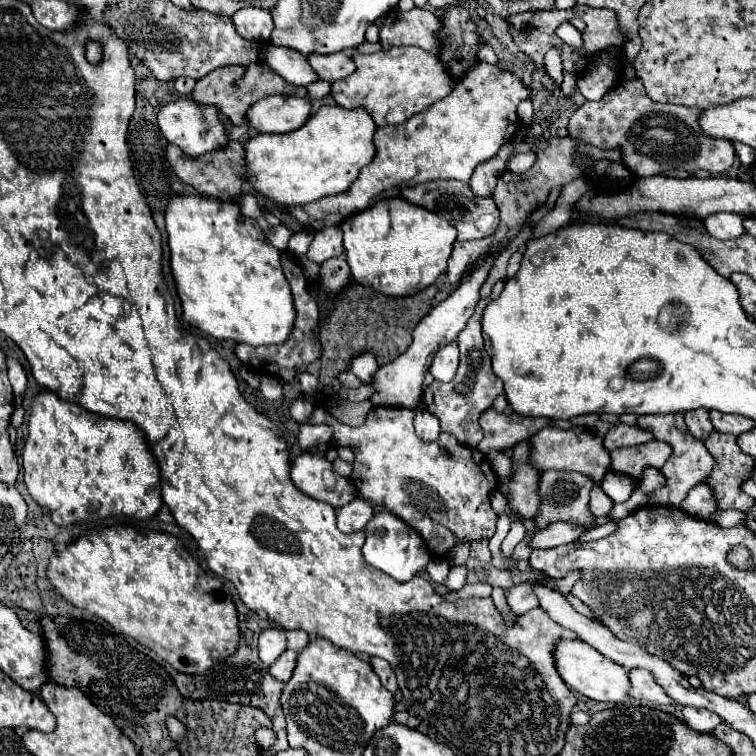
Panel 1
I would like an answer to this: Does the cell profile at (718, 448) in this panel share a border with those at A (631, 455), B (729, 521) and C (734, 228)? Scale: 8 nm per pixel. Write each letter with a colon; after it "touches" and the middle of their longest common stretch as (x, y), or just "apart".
A: apart
B: touches (732, 509)
C: apart

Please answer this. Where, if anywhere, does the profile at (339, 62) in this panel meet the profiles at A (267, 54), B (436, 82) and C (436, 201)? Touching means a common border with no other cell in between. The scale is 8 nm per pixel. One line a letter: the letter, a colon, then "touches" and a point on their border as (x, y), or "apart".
A: touches (312, 68)
B: touches (351, 73)
C: apart

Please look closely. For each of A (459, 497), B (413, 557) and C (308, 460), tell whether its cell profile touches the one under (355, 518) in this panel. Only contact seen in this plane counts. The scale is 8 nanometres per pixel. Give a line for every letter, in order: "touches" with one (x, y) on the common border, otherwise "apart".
A: touches (367, 501)
B: touches (370, 519)
C: touches (346, 503)

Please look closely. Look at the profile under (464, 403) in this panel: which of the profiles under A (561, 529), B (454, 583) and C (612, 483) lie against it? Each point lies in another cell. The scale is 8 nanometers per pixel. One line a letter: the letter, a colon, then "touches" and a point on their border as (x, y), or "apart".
A: apart
B: apart
C: apart

